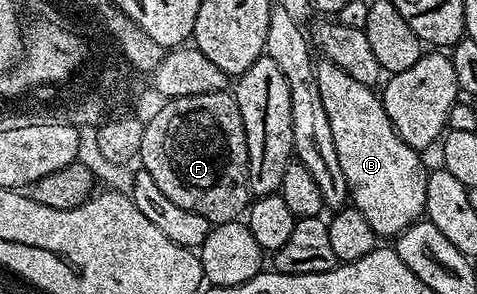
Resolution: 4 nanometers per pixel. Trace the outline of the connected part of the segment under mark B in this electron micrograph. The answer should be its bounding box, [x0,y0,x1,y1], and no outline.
[315,59,429,239]

